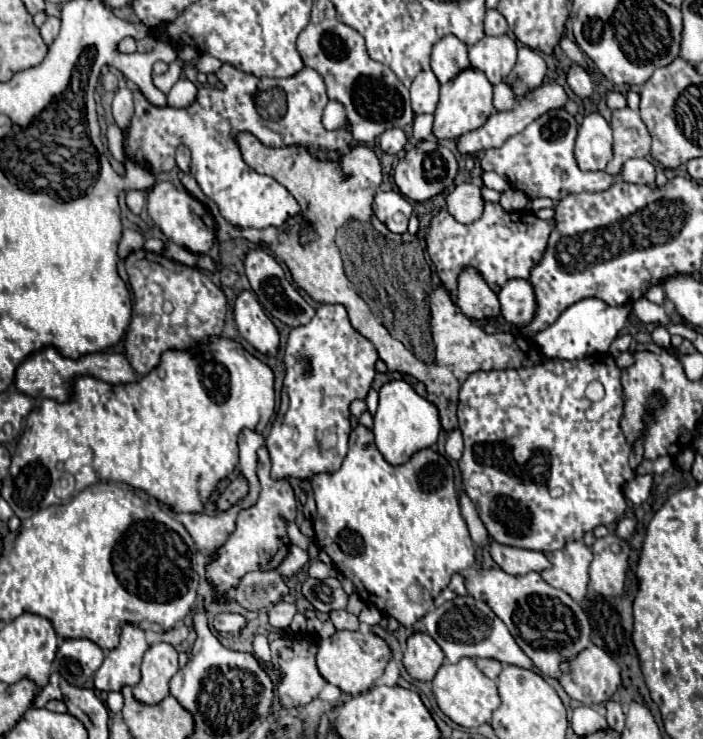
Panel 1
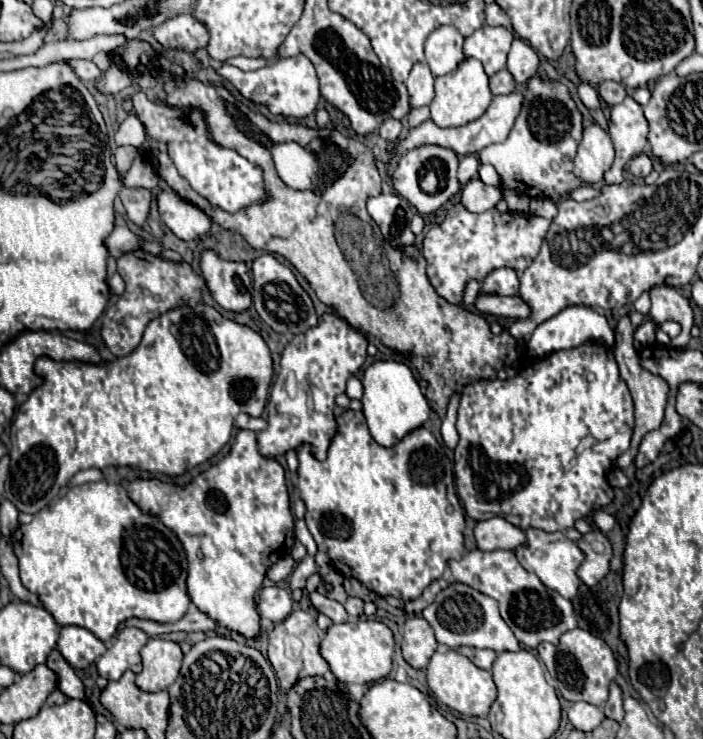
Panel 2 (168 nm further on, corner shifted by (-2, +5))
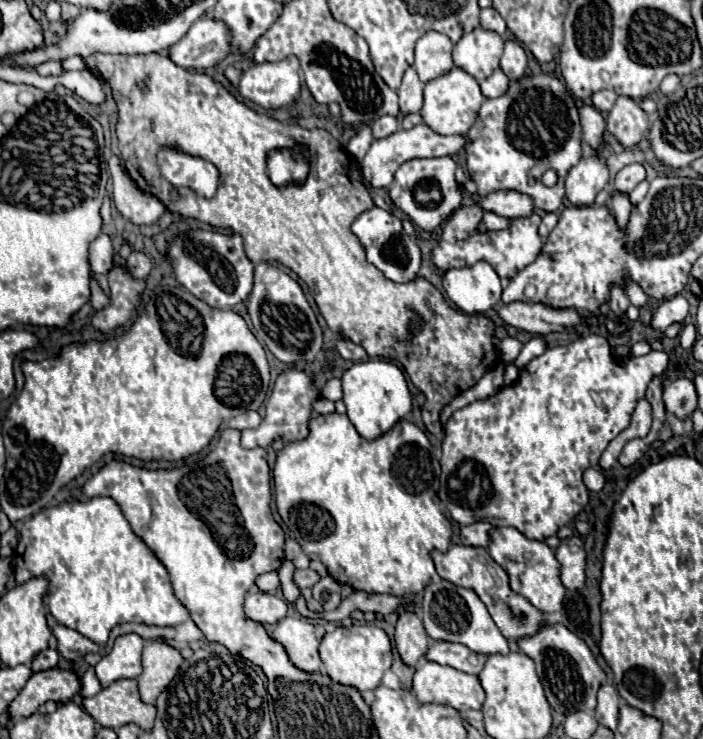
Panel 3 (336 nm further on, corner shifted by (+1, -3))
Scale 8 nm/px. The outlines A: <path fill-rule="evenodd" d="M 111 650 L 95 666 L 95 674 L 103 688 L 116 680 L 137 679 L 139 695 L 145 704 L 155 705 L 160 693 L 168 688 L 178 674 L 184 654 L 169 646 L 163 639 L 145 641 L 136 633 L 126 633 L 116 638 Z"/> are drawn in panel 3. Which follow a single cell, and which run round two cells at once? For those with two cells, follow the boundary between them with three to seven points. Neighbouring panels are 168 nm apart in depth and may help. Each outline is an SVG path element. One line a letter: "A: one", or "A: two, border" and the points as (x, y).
A: two, border (146, 642), (140, 652), (142, 670), (137, 678)

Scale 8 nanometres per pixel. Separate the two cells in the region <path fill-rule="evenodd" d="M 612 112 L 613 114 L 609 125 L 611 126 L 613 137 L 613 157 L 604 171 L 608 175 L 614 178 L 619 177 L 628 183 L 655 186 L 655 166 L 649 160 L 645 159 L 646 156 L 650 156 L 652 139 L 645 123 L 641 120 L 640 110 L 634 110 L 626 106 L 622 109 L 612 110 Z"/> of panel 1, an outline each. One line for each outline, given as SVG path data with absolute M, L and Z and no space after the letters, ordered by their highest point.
M626 106L612 112L609 125L613 137L613 157L604 171L616 178L620 176L620 171L628 159L650 156L652 139L641 120L640 110Z
M645 158L628 159L623 165L620 176L623 181L638 185L655 186L655 166Z

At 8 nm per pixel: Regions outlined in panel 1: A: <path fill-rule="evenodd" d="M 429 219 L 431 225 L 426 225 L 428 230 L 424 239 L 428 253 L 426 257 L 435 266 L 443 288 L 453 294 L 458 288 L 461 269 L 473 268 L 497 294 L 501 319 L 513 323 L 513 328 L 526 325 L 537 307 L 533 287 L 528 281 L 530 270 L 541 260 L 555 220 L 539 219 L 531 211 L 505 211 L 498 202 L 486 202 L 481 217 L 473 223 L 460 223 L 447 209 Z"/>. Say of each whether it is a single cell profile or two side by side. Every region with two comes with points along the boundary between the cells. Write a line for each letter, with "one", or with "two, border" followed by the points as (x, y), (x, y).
A: two, border (527, 280), (525, 278), (509, 278), (500, 287), (498, 293)

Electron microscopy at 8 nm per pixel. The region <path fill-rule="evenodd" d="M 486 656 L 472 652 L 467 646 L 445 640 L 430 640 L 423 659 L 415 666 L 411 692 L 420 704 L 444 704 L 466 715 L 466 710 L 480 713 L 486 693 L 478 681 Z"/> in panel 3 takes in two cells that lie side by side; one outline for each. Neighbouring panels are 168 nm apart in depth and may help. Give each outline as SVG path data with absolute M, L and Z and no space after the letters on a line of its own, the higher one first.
M430 640L423 659L477 675L484 668L486 656L472 652L467 646L445 640Z
M421 659L415 666L411 692L420 704L444 704L452 706L464 715L467 714L466 710L476 710L480 713L486 698L486 693L478 681L478 675L467 674L426 659Z

